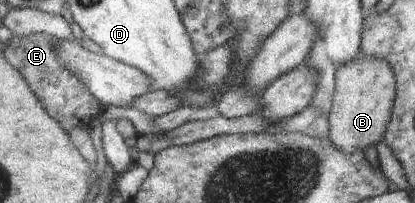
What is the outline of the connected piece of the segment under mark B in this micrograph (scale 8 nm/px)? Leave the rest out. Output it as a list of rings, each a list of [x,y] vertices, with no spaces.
[[[361,52],[355,61],[341,65],[335,72],[335,89],[329,112],[329,139],[342,152],[364,151],[383,140],[392,116],[396,81],[390,65],[384,59],[364,57]]]

